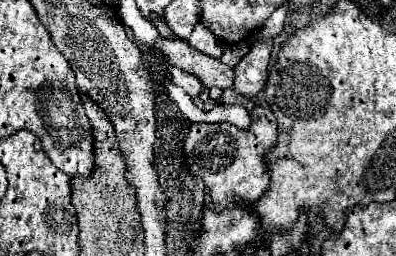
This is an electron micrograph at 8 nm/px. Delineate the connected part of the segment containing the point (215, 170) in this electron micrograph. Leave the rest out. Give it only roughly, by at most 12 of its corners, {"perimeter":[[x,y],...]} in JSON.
{"perimeter":[[268,107],[248,131],[192,123],[186,159],[220,211],[270,185],[278,125]]}

